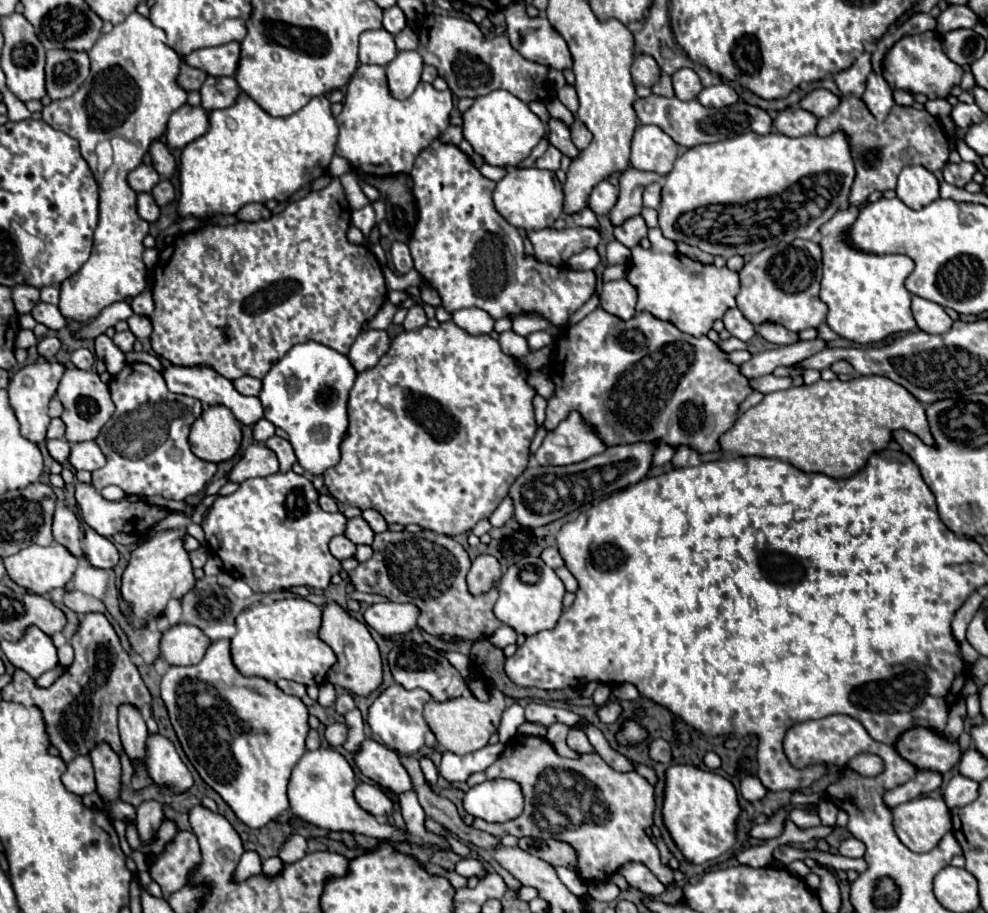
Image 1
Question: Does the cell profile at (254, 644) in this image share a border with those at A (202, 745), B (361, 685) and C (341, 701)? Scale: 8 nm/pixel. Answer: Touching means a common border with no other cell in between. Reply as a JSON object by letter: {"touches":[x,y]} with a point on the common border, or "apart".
{"A":{"touches":[242,672]},"B":{"touches":[327,644]},"C":"apart"}

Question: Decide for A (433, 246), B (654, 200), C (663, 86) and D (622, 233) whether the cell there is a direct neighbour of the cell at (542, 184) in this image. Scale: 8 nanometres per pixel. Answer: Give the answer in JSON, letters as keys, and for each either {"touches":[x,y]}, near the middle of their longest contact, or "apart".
{"A":{"touches":[501,214]},"B":"apart","C":"apart","D":"apart"}

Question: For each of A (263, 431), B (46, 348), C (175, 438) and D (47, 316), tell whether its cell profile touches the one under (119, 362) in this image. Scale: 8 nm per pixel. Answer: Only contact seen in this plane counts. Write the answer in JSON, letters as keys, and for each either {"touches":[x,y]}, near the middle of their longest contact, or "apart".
{"A":"apart","B":"apart","C":{"touches":[121,369]},"D":"apart"}

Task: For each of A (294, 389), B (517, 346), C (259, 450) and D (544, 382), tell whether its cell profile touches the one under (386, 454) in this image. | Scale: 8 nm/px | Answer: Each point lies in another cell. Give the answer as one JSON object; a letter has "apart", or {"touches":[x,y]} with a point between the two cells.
{"A":{"touches":[346,428]},"B":{"touches":[505,352]},"C":"apart","D":{"touches":[530,384]}}

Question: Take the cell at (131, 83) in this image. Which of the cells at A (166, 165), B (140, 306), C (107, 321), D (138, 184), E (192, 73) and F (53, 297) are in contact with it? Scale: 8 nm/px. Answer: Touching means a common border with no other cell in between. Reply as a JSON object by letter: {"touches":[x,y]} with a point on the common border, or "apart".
{"A":{"touches":[151,144]},"B":{"touches":[141,291]},"C":{"touches":[101,311]},"D":{"touches":[127,179]},"E":{"touches":[176,78]},"F":{"touches":[59,295]}}

